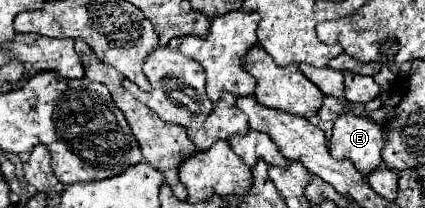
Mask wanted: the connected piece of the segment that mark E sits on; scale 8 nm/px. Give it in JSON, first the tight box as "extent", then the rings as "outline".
{"extent":[330,113,384,175],"outline":[[[344,113],[334,121],[330,153],[336,159],[350,159],[362,175],[368,175],[382,163],[384,131],[370,117]]]}

